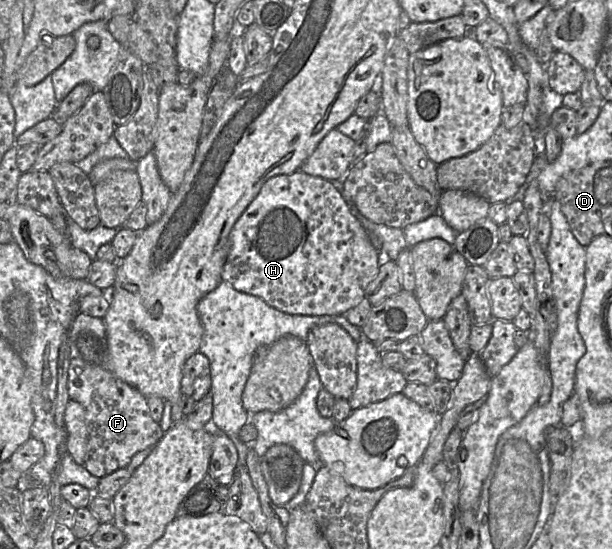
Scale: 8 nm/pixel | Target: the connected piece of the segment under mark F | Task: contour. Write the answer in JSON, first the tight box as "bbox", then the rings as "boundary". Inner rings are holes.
{"bbox":[68,314,165,479],"boundary":[[[77,314],[69,329],[69,338],[68,393],[70,399],[84,407],[89,432],[83,466],[90,474],[101,479],[126,468],[138,452],[154,448],[165,432],[152,419],[146,397],[109,369],[109,345],[103,318]]]}

